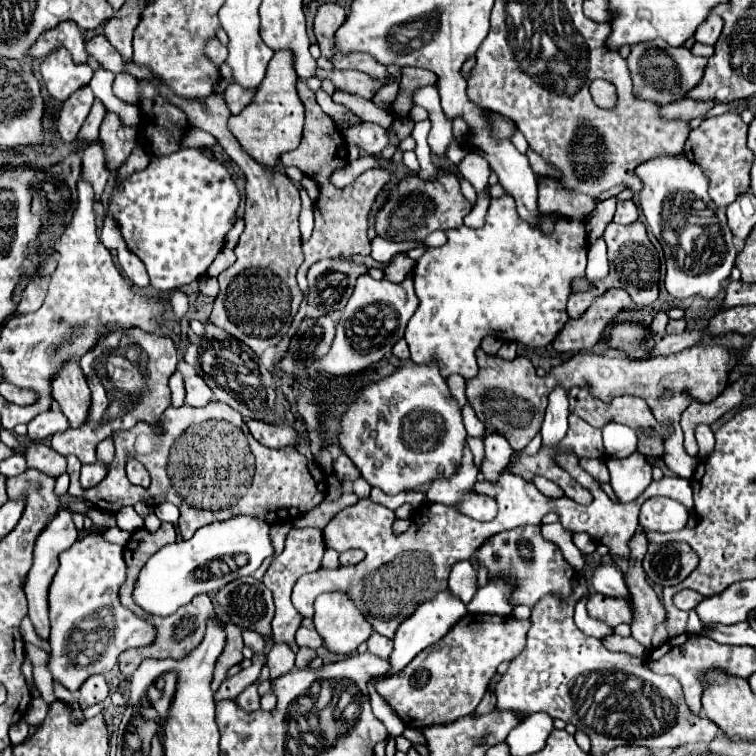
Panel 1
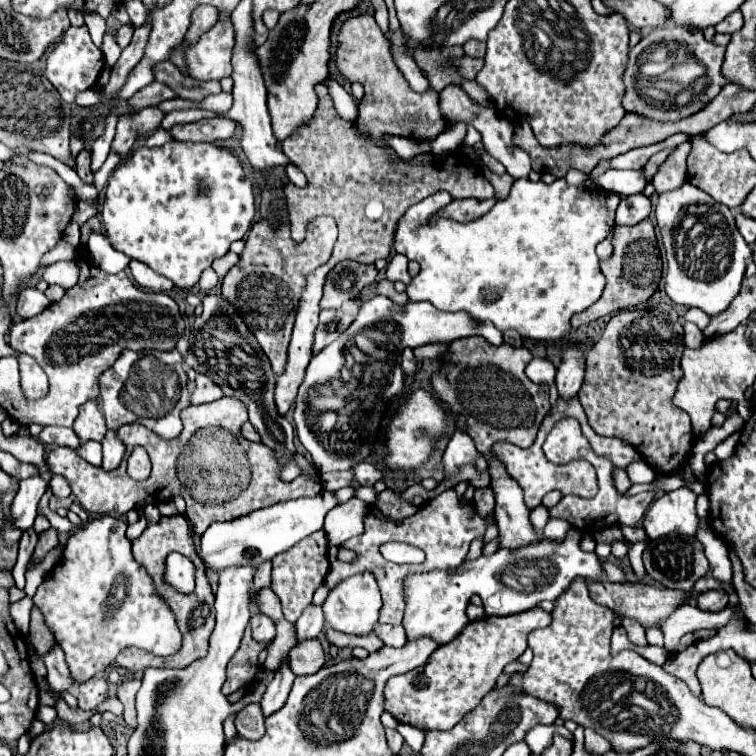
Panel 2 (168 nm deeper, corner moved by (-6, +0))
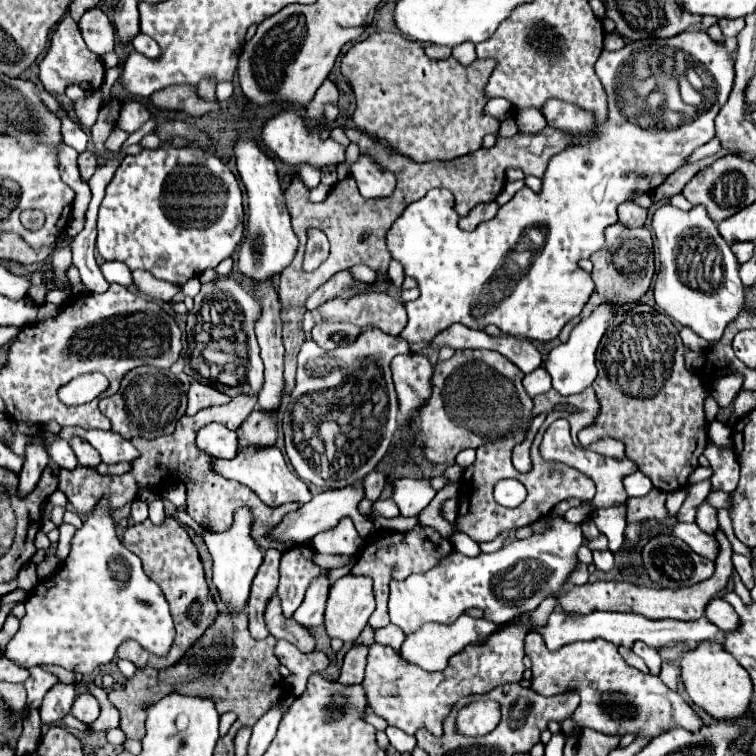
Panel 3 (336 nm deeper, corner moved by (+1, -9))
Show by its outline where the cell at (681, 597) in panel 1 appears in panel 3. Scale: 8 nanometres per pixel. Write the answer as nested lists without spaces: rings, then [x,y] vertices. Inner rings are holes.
[[[714,598],[714,600],[710,600],[710,604],[706,606],[706,612],[704,612],[704,616],[712,622],[712,624],[716,624],[720,630],[734,630],[736,626],[738,626],[738,614],[734,612],[734,608],[728,604],[728,602],[724,602],[722,598]]]

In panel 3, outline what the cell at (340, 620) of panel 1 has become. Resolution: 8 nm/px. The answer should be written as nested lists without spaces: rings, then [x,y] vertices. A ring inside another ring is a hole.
[[[342,576],[330,586],[324,626],[330,638],[356,642],[374,612],[372,580],[358,576]]]

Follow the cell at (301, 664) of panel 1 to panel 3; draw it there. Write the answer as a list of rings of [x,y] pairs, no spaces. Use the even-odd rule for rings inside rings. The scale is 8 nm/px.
[[[278,640],[274,654],[280,660],[280,664],[290,670],[290,676],[286,678],[286,686],[290,688],[290,692],[294,696],[298,696],[306,690],[306,682],[312,674],[326,670],[326,666],[330,664],[330,660],[326,658],[324,652],[314,650],[314,652],[302,654],[298,648],[294,648],[286,640]]]

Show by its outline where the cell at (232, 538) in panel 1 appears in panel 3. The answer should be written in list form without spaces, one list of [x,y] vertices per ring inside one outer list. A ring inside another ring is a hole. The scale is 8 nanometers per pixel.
[[[362,484],[346,486],[346,488],[338,488],[338,490],[320,492],[320,494],[316,494],[310,502],[302,504],[298,510],[286,514],[286,516],[282,518],[282,524],[276,524],[276,526],[268,532],[268,538],[274,540],[274,542],[278,542],[278,544],[286,544],[286,546],[290,546],[290,544],[304,544],[304,542],[310,542],[310,538],[316,536],[318,532],[324,532],[324,530],[336,526],[338,520],[344,518],[344,516],[350,516],[350,518],[354,520],[354,524],[356,524],[356,530],[358,530],[364,538],[368,538],[368,536],[372,536],[372,534],[376,532],[376,528],[374,528],[374,524],[372,524],[366,516],[362,516],[362,514],[358,512],[358,502],[360,502],[362,498],[364,498]]]

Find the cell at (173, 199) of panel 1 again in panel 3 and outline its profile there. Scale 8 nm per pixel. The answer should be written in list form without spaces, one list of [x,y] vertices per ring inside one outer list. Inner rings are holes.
[[[164,146],[164,148],[156,148],[156,150],[142,150],[136,156],[126,156],[122,160],[122,164],[118,166],[112,182],[106,186],[106,196],[100,204],[100,212],[98,212],[98,238],[96,238],[96,248],[100,252],[100,256],[104,260],[120,260],[124,262],[130,270],[146,270],[150,272],[154,278],[170,282],[170,284],[178,284],[184,286],[190,278],[200,276],[206,268],[216,268],[224,258],[232,256],[232,252],[238,248],[240,240],[244,236],[244,208],[242,208],[242,190],[240,184],[236,180],[236,176],[230,172],[230,168],[224,164],[222,158],[198,148],[198,146],[190,146],[190,148],[172,148],[172,146]]]

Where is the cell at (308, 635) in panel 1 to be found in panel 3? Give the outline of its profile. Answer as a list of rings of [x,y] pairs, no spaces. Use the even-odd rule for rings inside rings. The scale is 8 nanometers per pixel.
[[[548,596],[542,600],[540,608],[534,612],[526,612],[518,618],[518,624],[506,624],[506,628],[498,628],[490,640],[482,644],[470,644],[462,652],[450,658],[450,664],[442,672],[426,672],[414,664],[408,664],[400,658],[398,650],[392,650],[382,644],[372,644],[368,650],[368,664],[364,676],[364,690],[368,698],[370,710],[384,718],[388,726],[400,728],[406,734],[416,734],[418,728],[430,730],[434,736],[442,736],[442,720],[450,714],[452,706],[470,694],[486,694],[496,686],[508,682],[520,682],[524,674],[522,662],[522,646],[526,632],[526,624],[522,620],[530,620],[530,624],[546,624],[550,612],[556,606],[556,596]]]

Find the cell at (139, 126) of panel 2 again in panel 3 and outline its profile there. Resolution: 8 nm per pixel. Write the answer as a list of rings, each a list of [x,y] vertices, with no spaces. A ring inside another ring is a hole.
[[[134,98],[134,100],[126,100],[122,104],[122,110],[120,110],[120,118],[116,122],[116,128],[118,130],[124,130],[126,134],[132,134],[140,126],[144,126],[148,120],[150,120],[150,112],[148,112],[146,102]]]

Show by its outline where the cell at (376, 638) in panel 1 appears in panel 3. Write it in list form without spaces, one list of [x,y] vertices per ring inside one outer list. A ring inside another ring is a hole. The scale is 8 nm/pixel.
[[[388,624],[388,626],[384,626],[384,628],[378,628],[376,630],[376,634],[374,634],[374,640],[378,642],[378,644],[386,644],[386,646],[390,646],[390,648],[400,648],[402,646],[402,642],[404,642],[404,634],[400,632],[400,628],[398,626],[394,626],[394,624]]]

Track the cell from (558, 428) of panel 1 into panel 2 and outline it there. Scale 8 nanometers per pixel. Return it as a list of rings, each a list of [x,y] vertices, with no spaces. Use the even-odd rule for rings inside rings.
[[[575,345],[567,347],[561,355],[561,365],[557,369],[557,389],[563,399],[577,395],[585,377],[585,355]]]

